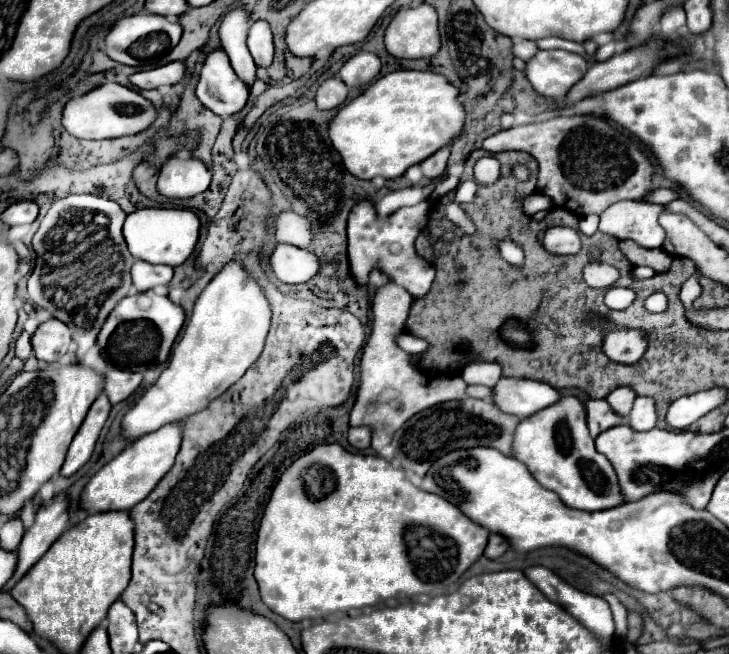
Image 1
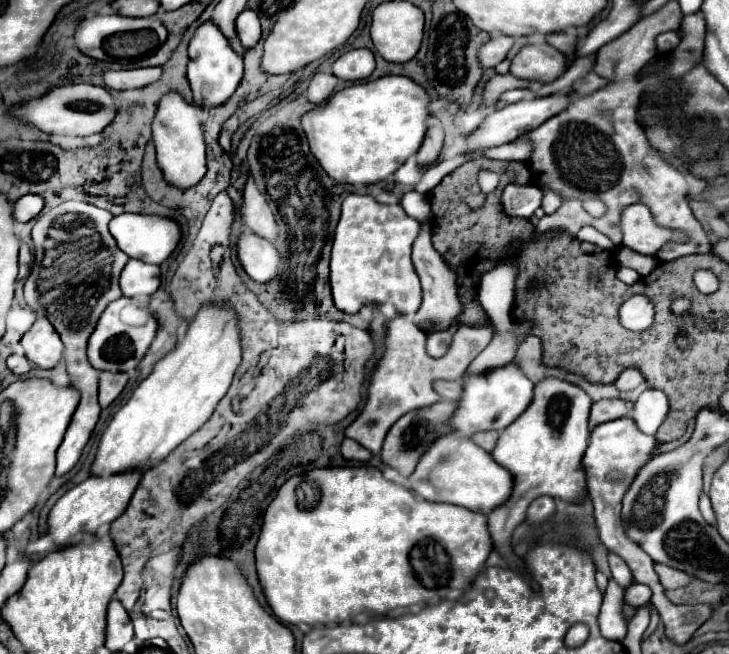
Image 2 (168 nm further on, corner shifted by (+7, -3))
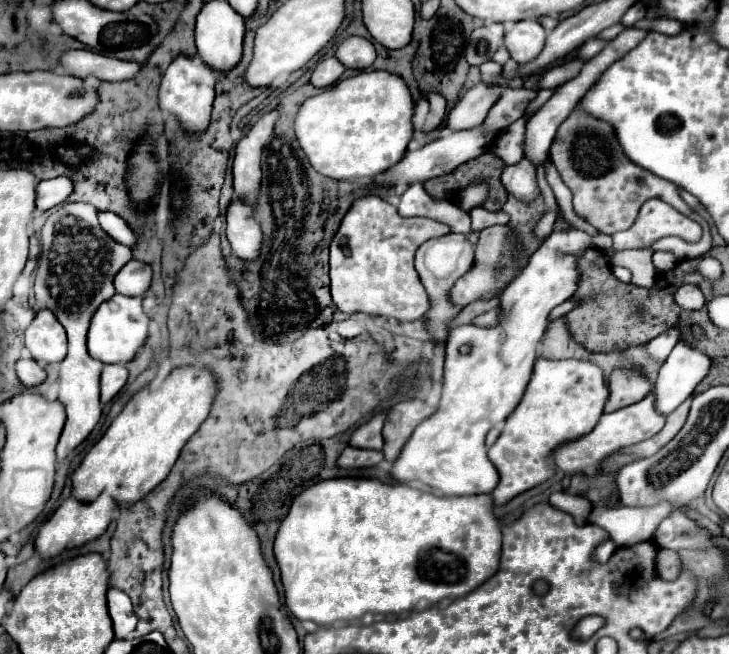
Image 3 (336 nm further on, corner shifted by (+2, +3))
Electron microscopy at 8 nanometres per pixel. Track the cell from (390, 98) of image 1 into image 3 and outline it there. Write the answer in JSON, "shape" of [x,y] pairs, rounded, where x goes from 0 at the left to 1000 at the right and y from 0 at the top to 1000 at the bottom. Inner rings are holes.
{"shape":[[[497,109],[491,115],[458,127],[439,145],[422,148],[412,164],[403,200],[425,252],[431,252],[431,258],[436,258],[436,265],[442,265],[444,271],[464,277],[513,274],[519,265],[543,252],[543,246],[549,246],[549,240],[554,237],[560,216],[568,203],[562,185],[565,173],[568,154],[551,118],[538,115],[532,109]]]}

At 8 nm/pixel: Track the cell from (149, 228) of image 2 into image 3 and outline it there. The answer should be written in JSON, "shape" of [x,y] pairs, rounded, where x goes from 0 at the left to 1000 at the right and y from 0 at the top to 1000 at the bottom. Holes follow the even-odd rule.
{"shape":[[[134,323],[134,341],[140,344],[140,350],[145,350],[145,356],[167,372],[181,378],[187,372],[187,359],[178,353],[178,347],[173,344],[173,338],[167,332],[162,332],[159,326],[145,326],[145,323]]]}

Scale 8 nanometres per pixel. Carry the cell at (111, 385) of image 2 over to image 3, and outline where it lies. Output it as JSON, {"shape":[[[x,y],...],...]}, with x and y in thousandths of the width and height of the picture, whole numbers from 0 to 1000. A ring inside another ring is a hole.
{"shape":[[[143,558],[140,576],[137,576],[137,595],[140,595],[140,616],[148,616],[173,586],[176,567],[167,558]]]}

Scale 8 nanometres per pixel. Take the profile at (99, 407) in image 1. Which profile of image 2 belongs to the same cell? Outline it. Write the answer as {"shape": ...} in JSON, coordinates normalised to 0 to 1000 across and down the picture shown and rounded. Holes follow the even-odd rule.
{"shape":[[[95,307],[95,310],[78,313],[70,323],[64,323],[62,329],[56,329],[45,347],[45,356],[43,356],[45,375],[48,375],[48,402],[45,402],[43,420],[34,430],[34,460],[45,476],[51,476],[51,482],[64,485],[70,491],[70,497],[78,503],[78,509],[84,512],[84,521],[89,528],[86,546],[92,555],[92,570],[97,576],[97,589],[111,598],[111,616],[97,641],[97,650],[89,662],[84,683],[78,687],[78,729],[86,729],[89,723],[95,723],[106,711],[111,690],[119,680],[125,659],[133,650],[136,631],[139,631],[139,622],[133,616],[136,567],[125,561],[125,555],[117,543],[117,531],[119,531],[122,512],[128,509],[133,488],[139,485],[144,469],[152,460],[169,454],[169,448],[163,445],[163,417],[169,414],[169,408],[177,396],[166,381],[160,381],[158,365],[150,359],[150,338],[152,335],[155,335],[155,329],[150,329],[150,323],[139,323],[139,317],[130,317],[125,310],[111,310],[111,307]],[[67,344],[78,344],[78,350],[95,350],[89,356],[103,356],[103,350],[106,350],[106,356],[128,356],[128,359],[133,359],[133,369],[122,372],[117,378],[108,378],[106,396],[89,402],[86,408],[78,408],[75,402],[67,402],[62,396],[59,369],[64,369]]]}

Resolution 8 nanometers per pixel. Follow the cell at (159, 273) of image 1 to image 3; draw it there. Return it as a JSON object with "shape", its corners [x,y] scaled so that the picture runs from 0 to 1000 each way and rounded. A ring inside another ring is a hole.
{"shape":[[[176,399],[156,424],[159,448],[173,454],[195,454],[209,427],[209,411],[192,399]]]}

